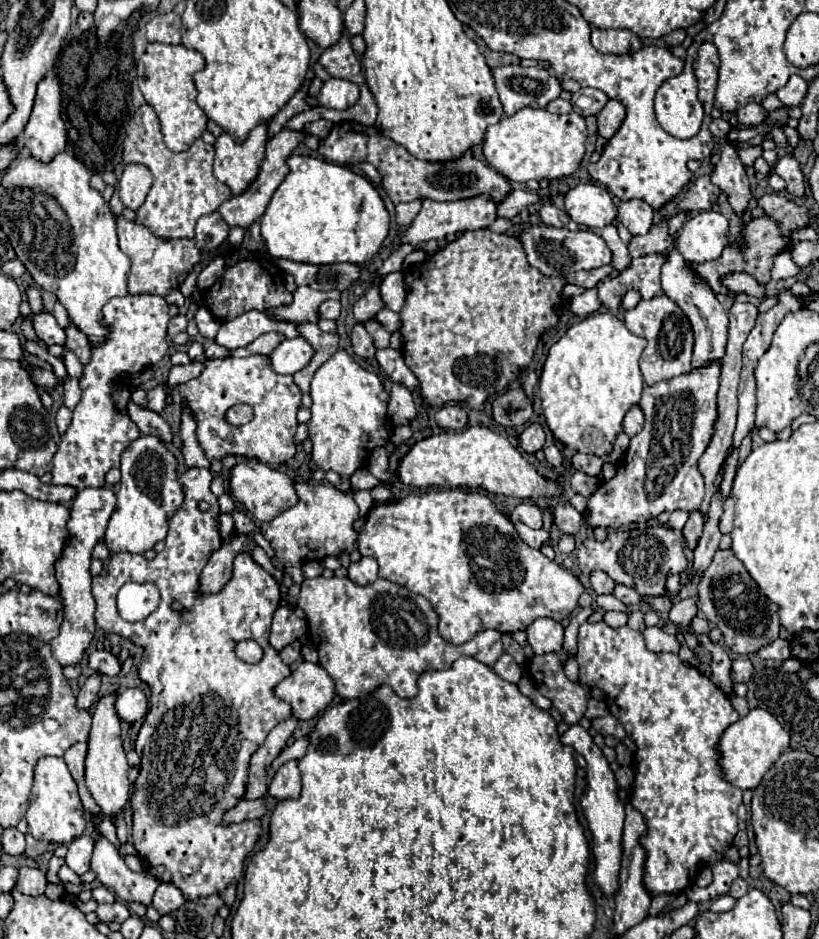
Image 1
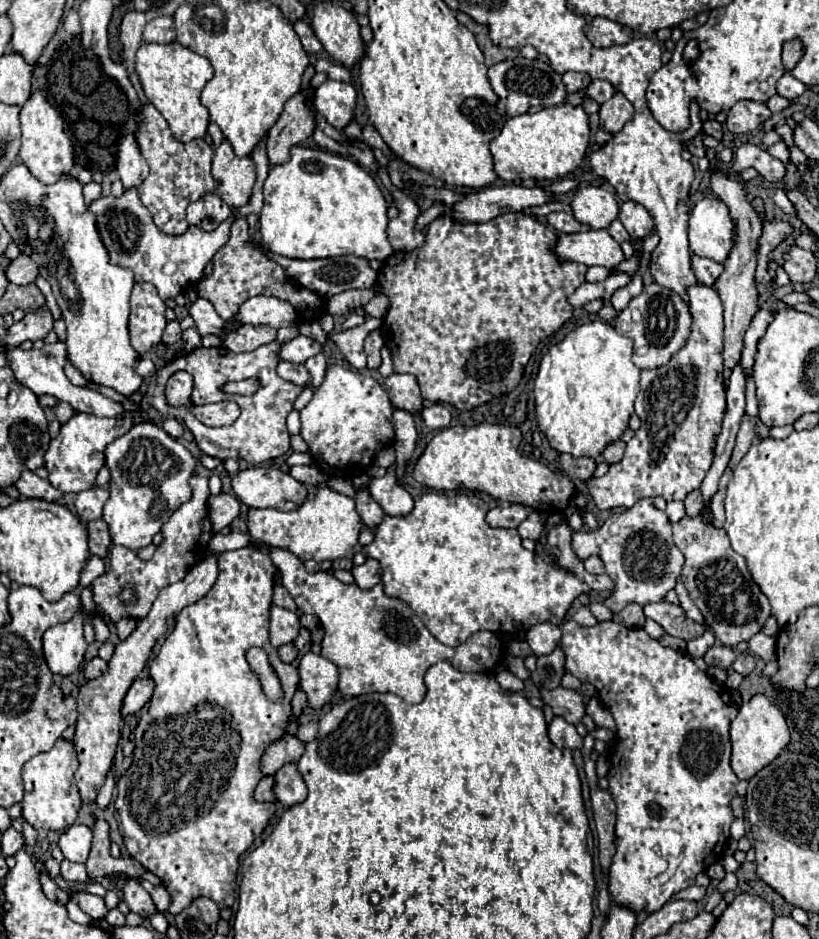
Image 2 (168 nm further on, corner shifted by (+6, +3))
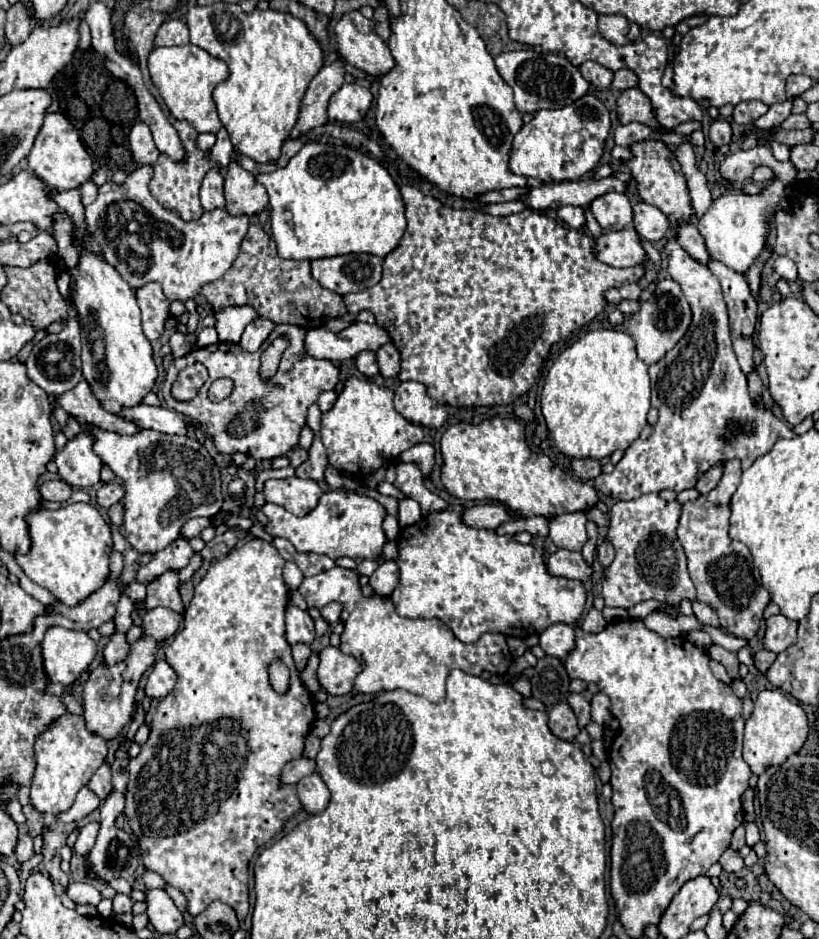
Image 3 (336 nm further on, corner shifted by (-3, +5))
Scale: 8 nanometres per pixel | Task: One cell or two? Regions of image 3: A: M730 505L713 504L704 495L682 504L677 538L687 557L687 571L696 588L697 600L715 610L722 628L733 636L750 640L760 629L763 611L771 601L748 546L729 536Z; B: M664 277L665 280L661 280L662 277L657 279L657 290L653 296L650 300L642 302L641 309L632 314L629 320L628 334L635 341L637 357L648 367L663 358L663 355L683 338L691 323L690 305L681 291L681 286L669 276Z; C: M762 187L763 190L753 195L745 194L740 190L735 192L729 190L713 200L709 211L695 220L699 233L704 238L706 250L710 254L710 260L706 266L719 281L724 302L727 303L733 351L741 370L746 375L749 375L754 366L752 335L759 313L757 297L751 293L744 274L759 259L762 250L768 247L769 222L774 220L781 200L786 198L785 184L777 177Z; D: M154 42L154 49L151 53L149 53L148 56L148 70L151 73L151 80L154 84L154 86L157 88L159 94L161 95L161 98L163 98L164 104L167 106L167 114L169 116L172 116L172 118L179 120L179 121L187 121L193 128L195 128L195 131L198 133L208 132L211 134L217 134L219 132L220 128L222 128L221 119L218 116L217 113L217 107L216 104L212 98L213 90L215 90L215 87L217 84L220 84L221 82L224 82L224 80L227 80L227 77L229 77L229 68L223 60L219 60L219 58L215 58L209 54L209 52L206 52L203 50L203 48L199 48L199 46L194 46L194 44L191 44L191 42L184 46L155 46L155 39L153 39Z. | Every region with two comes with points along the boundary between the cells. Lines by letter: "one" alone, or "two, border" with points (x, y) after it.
A: one
B: one
C: two, border (710, 258), (721, 261), (743, 275)
D: one

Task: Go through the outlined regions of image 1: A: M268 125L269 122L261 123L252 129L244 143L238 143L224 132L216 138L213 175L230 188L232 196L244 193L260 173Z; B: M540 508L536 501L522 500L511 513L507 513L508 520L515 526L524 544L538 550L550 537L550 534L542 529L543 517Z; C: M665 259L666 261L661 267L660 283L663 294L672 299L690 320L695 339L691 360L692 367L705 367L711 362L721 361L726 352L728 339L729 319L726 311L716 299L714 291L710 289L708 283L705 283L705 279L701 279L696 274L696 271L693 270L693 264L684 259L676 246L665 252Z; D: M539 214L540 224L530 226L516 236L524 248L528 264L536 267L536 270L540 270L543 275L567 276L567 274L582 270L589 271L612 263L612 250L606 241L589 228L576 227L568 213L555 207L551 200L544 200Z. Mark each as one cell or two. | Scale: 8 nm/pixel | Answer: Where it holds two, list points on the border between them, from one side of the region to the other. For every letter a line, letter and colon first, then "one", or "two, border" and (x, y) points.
A: one
B: two, border (514, 525), (518, 522), (523, 522), (531, 528), (541, 528)
C: one
D: two, border (541, 223), (568, 229), (576, 228)

